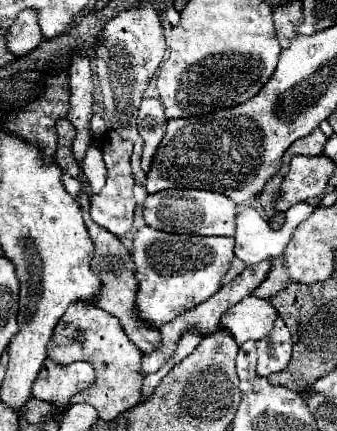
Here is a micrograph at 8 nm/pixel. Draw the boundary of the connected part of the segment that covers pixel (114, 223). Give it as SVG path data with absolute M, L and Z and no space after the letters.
M114 131L108 132L106 137L101 150L103 160L106 162L106 168L108 168L108 178L106 178L106 186L102 188L102 192L94 194L90 198L90 216L96 220L96 224L100 224L102 228L110 230L114 236L122 238L132 228L134 208L136 208L136 202L132 198L134 176L132 176L132 168L130 168L132 144L128 140L122 140L118 133Z

